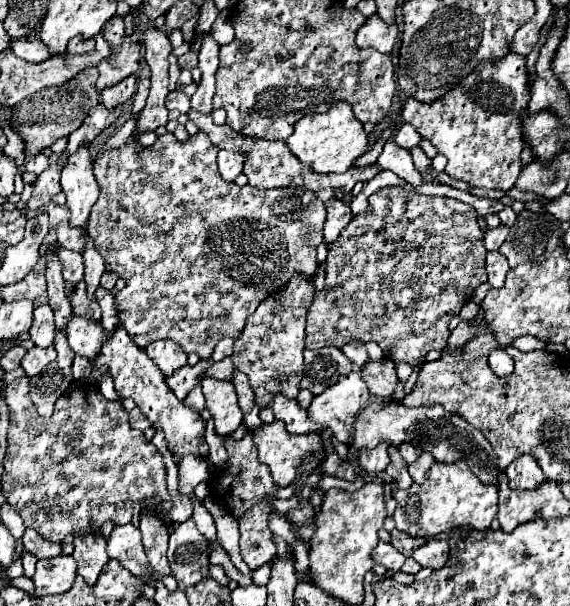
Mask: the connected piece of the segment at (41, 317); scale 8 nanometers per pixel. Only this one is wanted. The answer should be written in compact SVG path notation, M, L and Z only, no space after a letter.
M48 304L34 308L34 322L30 328L30 340L34 340L34 344L40 348L52 346L52 342L54 342L54 314Z

